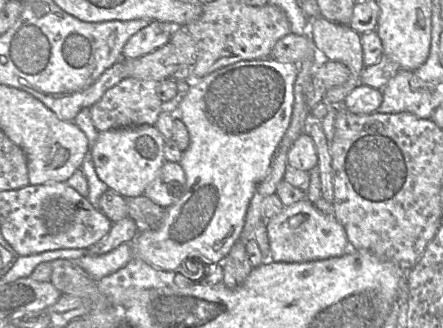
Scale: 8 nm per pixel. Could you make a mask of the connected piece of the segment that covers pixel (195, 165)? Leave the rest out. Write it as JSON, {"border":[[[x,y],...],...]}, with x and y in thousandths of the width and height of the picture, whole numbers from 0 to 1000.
{"border":[[[607,174],[596,180],[540,186],[530,195],[485,213],[447,247],[436,247],[422,284],[411,296],[402,326],[395,338],[386,341],[393,363],[402,357],[418,378],[429,421],[427,445],[413,460],[409,488],[404,491],[420,537],[418,582],[397,619],[372,637],[366,680],[354,698],[312,707],[309,720],[293,741],[298,747],[300,784],[316,787],[336,808],[370,826],[393,826],[424,790],[449,790],[470,823],[472,805],[499,802],[517,771],[526,744],[542,729],[562,619],[578,573],[603,537],[616,473],[655,384],[666,308],[664,262],[673,223],[675,195],[634,189]]]}

